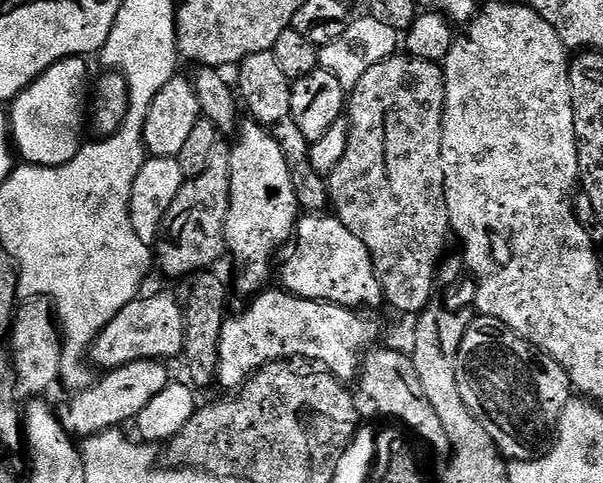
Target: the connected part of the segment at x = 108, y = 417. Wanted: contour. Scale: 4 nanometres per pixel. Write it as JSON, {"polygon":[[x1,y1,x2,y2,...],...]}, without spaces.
{"polygon":[[143,359,111,368,91,387,67,396,69,399,65,401,64,408,58,411,62,425,73,437,87,437,98,435,101,431,123,428,123,423,131,424,142,409,146,409,146,405,168,386,168,367,167,362,158,359]]}

